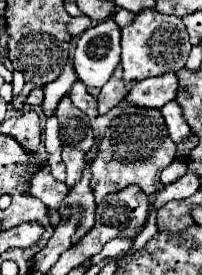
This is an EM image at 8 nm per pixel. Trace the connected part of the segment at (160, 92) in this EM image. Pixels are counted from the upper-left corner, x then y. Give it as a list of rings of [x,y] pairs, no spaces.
[[[165,73],[159,77],[149,77],[133,85],[129,95],[125,97],[127,103],[133,107],[145,109],[161,109],[165,103],[173,101],[177,95],[177,77],[173,73]]]

